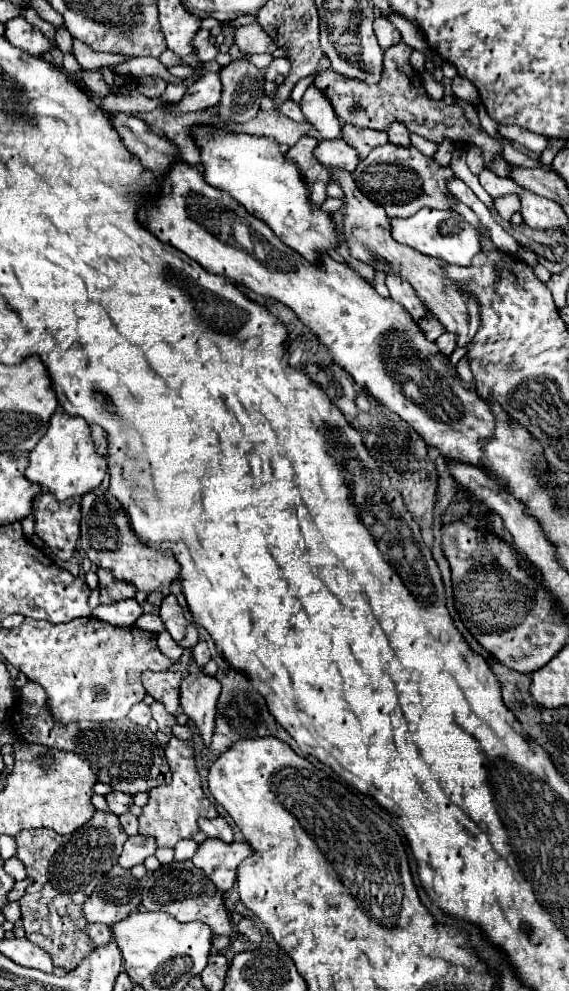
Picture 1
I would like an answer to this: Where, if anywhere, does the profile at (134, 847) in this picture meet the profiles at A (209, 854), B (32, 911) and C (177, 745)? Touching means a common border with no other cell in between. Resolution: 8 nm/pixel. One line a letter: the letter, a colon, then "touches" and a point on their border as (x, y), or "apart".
A: apart
B: touches (122, 849)
C: touches (151, 837)

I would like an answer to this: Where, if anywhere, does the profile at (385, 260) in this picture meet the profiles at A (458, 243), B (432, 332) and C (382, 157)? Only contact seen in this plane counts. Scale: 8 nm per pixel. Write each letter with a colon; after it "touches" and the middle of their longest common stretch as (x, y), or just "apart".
A: touches (412, 246)
B: touches (439, 321)
C: touches (369, 198)

